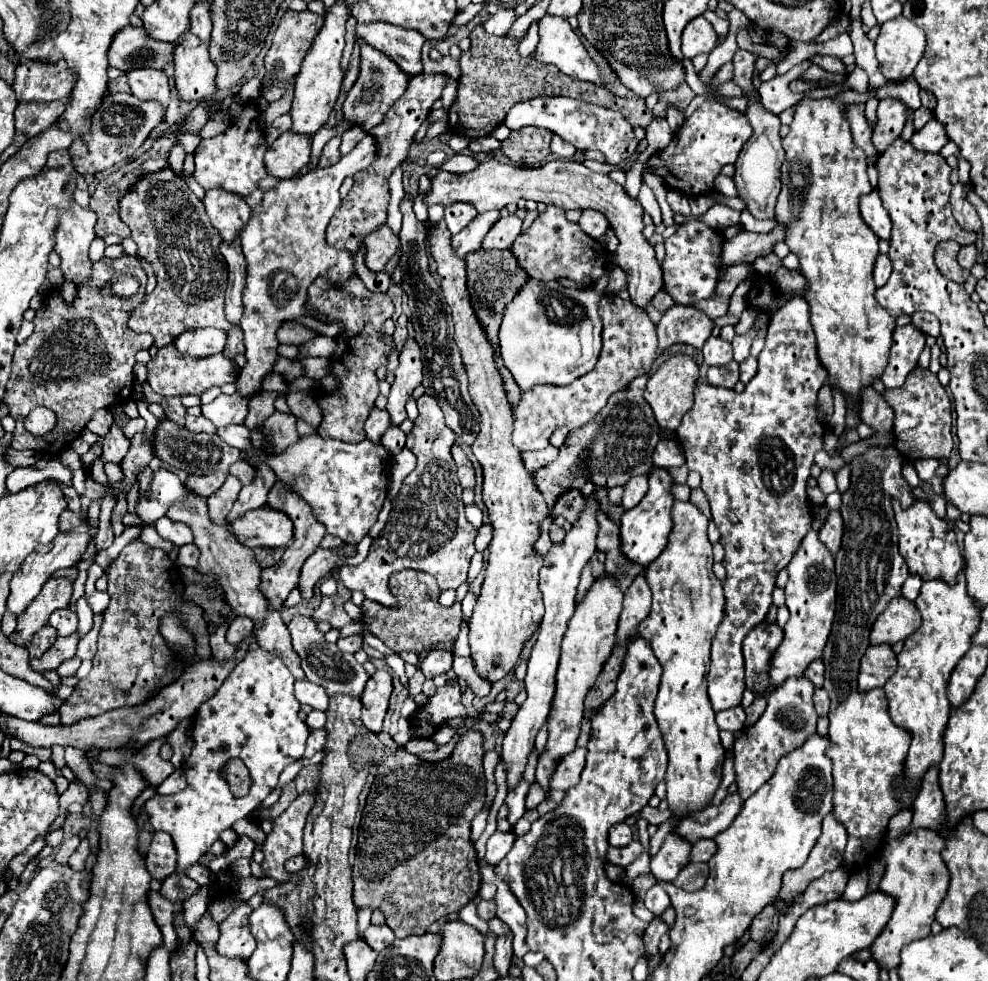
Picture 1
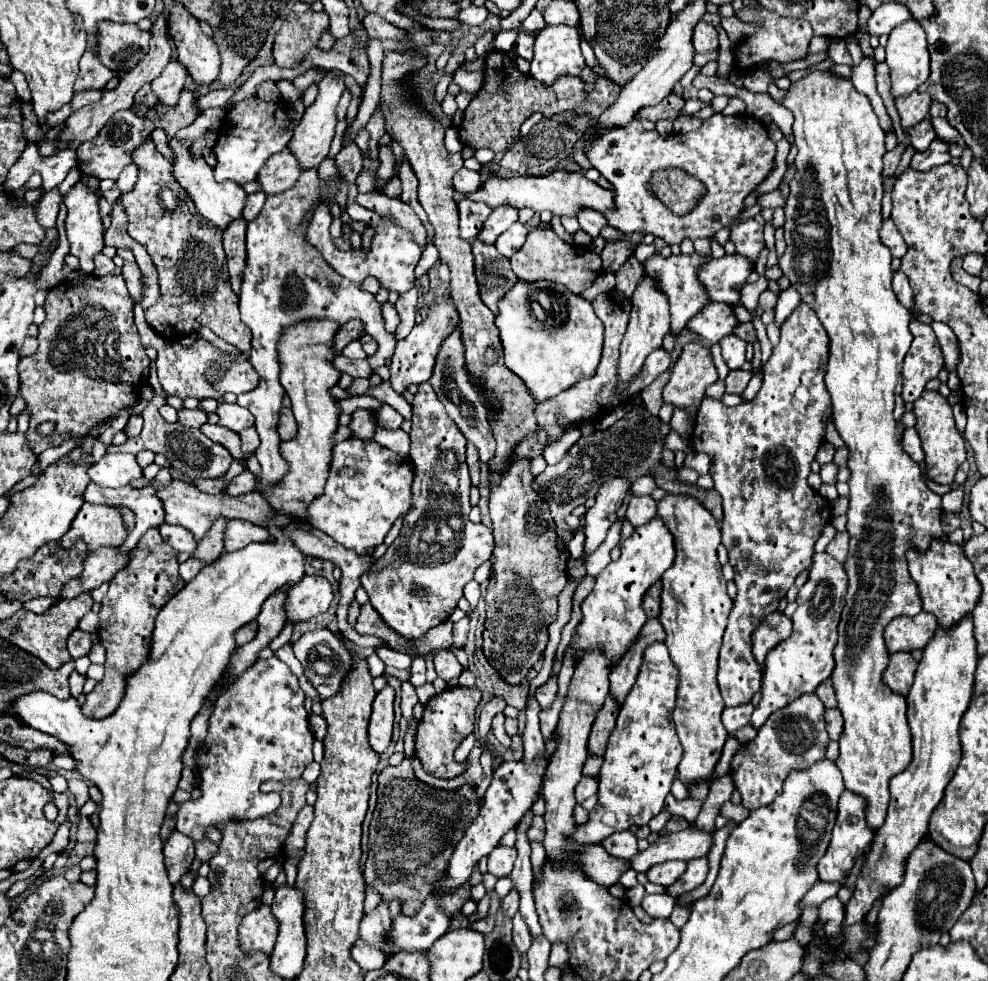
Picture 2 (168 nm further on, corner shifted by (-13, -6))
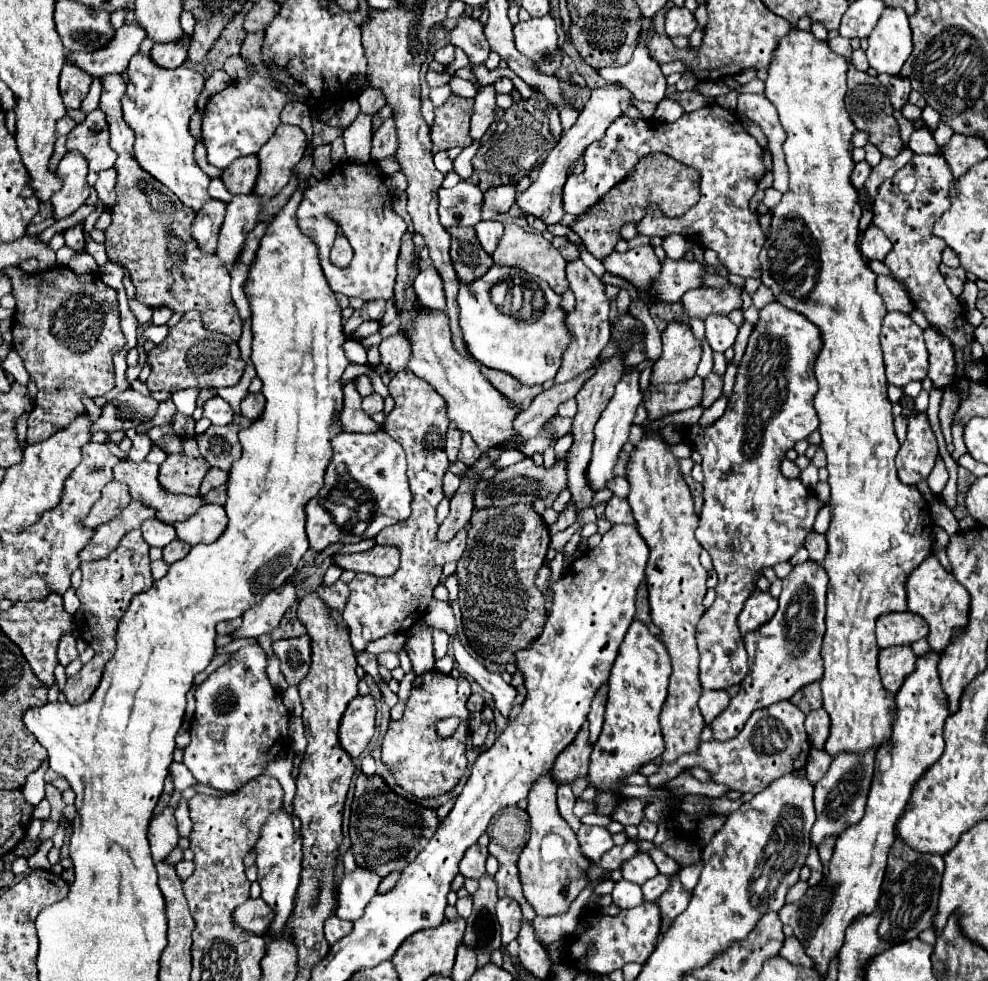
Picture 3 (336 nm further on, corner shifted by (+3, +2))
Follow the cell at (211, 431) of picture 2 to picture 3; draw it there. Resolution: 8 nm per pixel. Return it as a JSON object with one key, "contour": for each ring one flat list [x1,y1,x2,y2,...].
{"contour":[[236,415,230,425,224,425,224,427,212,425,204,435,196,437,200,445,200,453,210,467,218,467,222,471,230,469,230,463,236,461,242,453,238,431,248,425,250,421,244,415]]}

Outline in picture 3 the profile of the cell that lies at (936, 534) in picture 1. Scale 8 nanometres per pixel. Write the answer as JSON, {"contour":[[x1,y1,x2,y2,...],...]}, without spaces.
{"contour":[[932,555,920,567,916,567,908,577,908,609,918,613,930,627,928,643,936,653,944,653,948,643,952,641,954,633,968,625,968,611,970,611,970,595,968,591,954,579,952,573,946,573,940,561]]}

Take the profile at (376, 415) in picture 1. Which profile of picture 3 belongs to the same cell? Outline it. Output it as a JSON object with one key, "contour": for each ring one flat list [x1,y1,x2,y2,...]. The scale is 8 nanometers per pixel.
{"contour":[[372,393,372,395,364,397,364,401,362,401,362,409,364,409,368,415,382,411,382,407,384,407,384,399,382,399,378,393]]}

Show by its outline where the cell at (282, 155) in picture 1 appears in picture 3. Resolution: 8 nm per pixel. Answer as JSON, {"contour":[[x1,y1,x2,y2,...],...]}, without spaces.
{"contour":[[242,157,236,159,228,169,222,171,220,179,224,181,226,189,232,195,238,193,252,193,254,189,254,181,256,181,256,173,258,173,258,165,256,165,256,157]]}

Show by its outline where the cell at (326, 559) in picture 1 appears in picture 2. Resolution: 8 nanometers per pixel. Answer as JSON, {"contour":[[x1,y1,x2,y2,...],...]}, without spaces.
{"contour":[[304,575,288,593,288,621,306,621,328,611,332,603,332,585,326,577]]}

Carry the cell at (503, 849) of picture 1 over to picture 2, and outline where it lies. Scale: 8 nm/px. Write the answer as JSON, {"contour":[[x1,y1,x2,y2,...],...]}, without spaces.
{"contour":[[496,845,488,857,488,871,496,877,506,877,512,871,514,861,516,861,516,849,514,847]]}

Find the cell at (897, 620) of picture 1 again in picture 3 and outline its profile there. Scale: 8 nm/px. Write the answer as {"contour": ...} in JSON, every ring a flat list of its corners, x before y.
{"contour":[[886,613,876,621,876,639,882,649,886,647,908,647,914,641,928,635,928,625,916,613]]}

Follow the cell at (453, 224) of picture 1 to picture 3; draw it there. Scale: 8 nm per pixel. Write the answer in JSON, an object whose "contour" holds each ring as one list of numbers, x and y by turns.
{"contour":[[460,181,452,189,440,189,438,191,438,217,444,227,452,225,476,225,480,221,480,211,484,203,484,193,468,183]]}

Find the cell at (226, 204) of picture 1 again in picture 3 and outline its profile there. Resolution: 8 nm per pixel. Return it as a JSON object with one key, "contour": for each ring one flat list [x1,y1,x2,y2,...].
{"contour":[[140,53,130,59,126,73,128,87,120,103,124,121,136,135,132,157,146,173,164,183,184,205,194,211,200,209,200,205,208,201,210,177,194,161,194,145,198,141,192,137,188,125,196,111,196,97,204,87,204,77,188,65,180,65,172,71,158,67,150,55]]}

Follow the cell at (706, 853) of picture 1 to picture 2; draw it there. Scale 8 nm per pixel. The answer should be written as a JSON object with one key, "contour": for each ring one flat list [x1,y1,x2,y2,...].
{"contour":[[698,857,696,861,688,861,688,869,686,869,684,877,680,877,680,881,676,881,676,885,670,885,668,893,672,897,688,893,688,891,696,889,698,885,702,885,706,875,708,875,708,857]]}

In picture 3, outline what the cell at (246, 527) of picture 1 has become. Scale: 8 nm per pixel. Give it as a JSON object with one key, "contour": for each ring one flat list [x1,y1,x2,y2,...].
{"contour":[[202,505,192,517,186,521,176,521,172,527,176,529,176,539,188,545,198,543,214,543,220,533,224,533,224,525,228,517,220,505]]}

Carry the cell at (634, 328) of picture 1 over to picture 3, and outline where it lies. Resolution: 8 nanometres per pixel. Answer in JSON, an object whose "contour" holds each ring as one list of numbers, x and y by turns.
{"contour":[[580,259,568,263,566,275,568,275,570,289,576,295,576,309,566,315,566,325,570,331,570,345,566,347,562,355,562,365,558,369,554,383,570,381,572,377,576,377,576,373,580,373,580,369,586,369,588,365,592,365,592,361,598,357,600,349,604,349,610,337,610,321,608,321,610,301,604,293,604,283]]}

